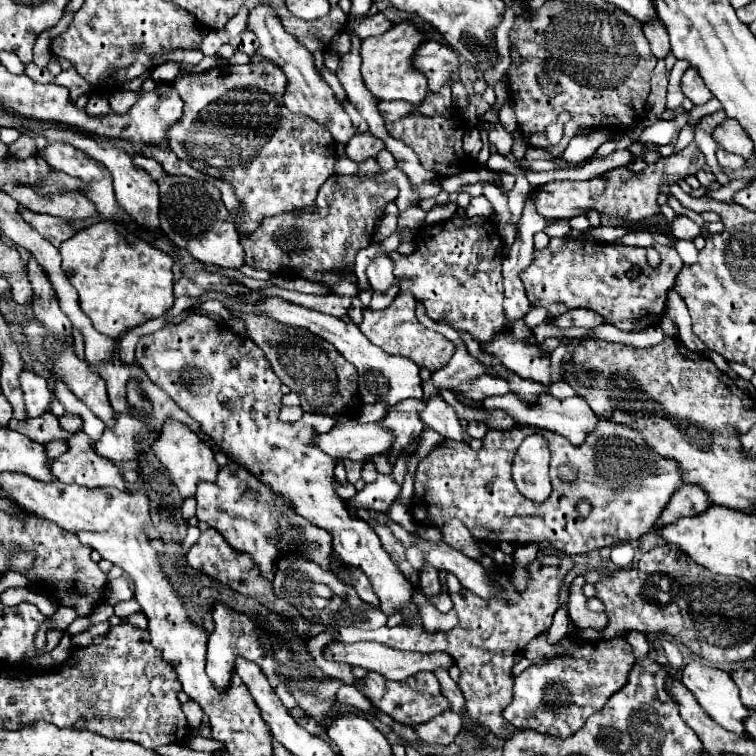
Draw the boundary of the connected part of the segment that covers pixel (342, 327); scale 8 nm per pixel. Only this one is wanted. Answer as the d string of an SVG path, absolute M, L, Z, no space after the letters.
M263 297L259 303L259 313L267 313L267 317L271 317L273 321L279 321L283 325L289 327L301 327L307 329L311 333L315 333L317 337L323 337L325 341L329 341L349 363L353 363L357 367L359 373L359 397L363 403L377 403L377 401L385 401L387 405L395 405L403 399L423 399L423 381L419 377L419 367L407 359L407 357L399 357L399 355L389 355L383 349L375 347L361 331L357 325L343 321L339 317L333 315L325 315L295 303L289 303L281 297Z

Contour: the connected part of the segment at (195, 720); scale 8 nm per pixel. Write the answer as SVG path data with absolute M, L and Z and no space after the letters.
M185 701L185 705L181 704L181 709L189 719L189 727L193 731L197 731L199 725L201 725L201 717L203 717L203 711L199 709L199 705L195 705L195 701Z

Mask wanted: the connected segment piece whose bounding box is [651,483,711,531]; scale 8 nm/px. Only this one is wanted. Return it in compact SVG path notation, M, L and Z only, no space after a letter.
M681 485L673 495L671 501L667 503L667 507L663 509L663 513L659 515L659 521L655 521L655 525L651 527L651 531L661 529L663 525L671 525L675 523L679 517L691 517L691 515L699 515L703 513L707 507L711 505L707 493L697 487L697 485Z

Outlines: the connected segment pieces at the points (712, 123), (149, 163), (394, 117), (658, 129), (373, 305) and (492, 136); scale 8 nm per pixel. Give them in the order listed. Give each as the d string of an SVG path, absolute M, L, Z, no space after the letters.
M721 109L721 111L715 111L715 113L707 115L707 117L703 117L703 119L699 121L697 129L695 129L695 145L697 145L697 149L701 149L701 153L705 156L706 163L715 175L716 181L721 185L724 185L728 183L729 178L723 172L723 168L717 161L717 145L715 145L715 141L713 141L713 137L711 137L713 129L715 129L721 121L725 121L723 109Z
M135 155L133 157L133 161L135 161L135 165L137 167L141 167L141 169L145 169L155 181L159 179L159 177L163 177L163 175L167 175L165 173L165 169L161 169L163 165L159 165L157 161L153 161L153 159L147 159L147 157L139 157L139 155Z
M379 101L377 103L377 109L379 109L381 117L389 119L389 121L399 121L399 119L411 115L415 111L415 107L417 105L409 105L405 101L391 101L391 103L389 101Z
M683 112L677 119L671 121L659 121L656 124L648 127L647 139L651 140L659 146L669 145L672 140L677 136L678 128L679 131L687 124L689 112Z
M395 278L393 281L393 285L388 289L387 292L383 293L379 291L374 291L369 308L371 310L381 310L387 308L391 304L395 296L399 293L399 285L399 279Z
M499 120L493 125L488 126L487 131L490 143L497 148L499 154L505 156L510 152L513 137L505 131Z

